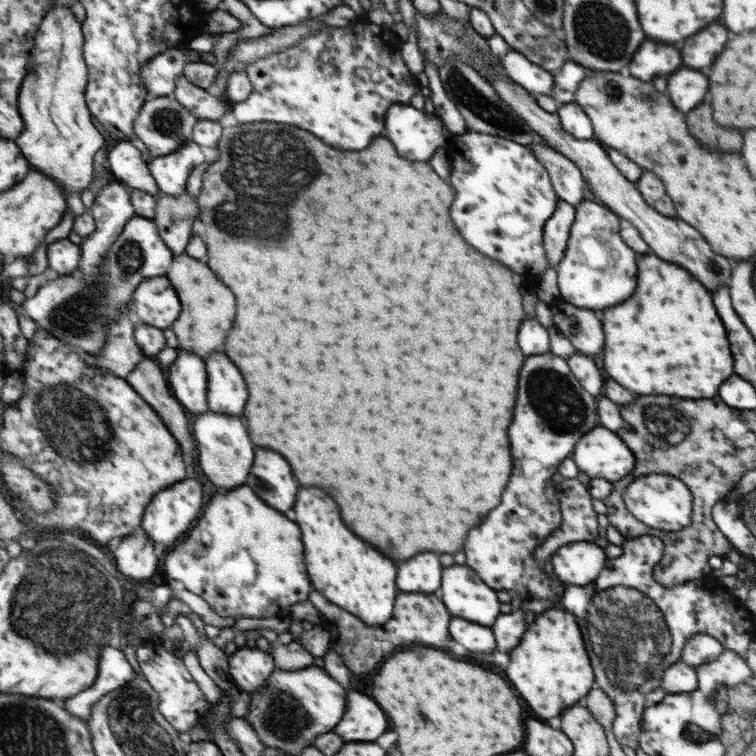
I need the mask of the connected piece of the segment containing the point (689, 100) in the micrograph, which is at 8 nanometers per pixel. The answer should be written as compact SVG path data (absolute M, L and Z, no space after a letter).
M680 68L674 71L674 74L668 78L669 96L674 96L676 108L686 114L688 110L692 111L702 102L702 98L708 92L708 78L690 68Z

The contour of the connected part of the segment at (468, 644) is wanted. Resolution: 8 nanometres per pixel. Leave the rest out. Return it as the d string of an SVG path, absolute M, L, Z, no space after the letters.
M454 618L454 624L450 624L450 632L454 632L454 640L468 650L476 650L476 652L496 650L494 634L486 626L480 626L480 624L462 620L462 618Z

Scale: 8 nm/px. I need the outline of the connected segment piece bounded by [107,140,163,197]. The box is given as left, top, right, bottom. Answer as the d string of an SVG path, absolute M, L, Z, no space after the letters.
M122 140L109 153L107 164L121 184L161 196L161 184L145 159L144 152L130 140Z

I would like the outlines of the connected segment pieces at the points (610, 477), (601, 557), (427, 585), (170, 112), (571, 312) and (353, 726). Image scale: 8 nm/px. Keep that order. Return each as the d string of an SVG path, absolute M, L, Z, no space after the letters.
M606 428L587 432L575 446L573 461L591 479L603 478L609 483L622 480L634 468L636 459L628 445Z
M594 542L568 543L550 556L556 580L569 585L595 583L606 567L606 554Z
M422 552L422 556L402 562L398 584L402 584L402 592L436 592L436 588L440 588L440 574L442 566L438 554Z
M170 96L151 97L142 109L140 116L136 119L135 131L137 135L150 147L151 160L156 160L159 156L174 154L188 142L192 142L195 135L195 128L200 122L189 108L186 108L177 97Z
M566 301L556 304L552 308L552 314L554 326L570 340L578 353L592 356L602 352L604 330L593 310L584 310Z
M350 692L350 712L346 712L346 720L338 724L338 736L344 742L374 742L388 728L386 714L382 708L360 692Z

